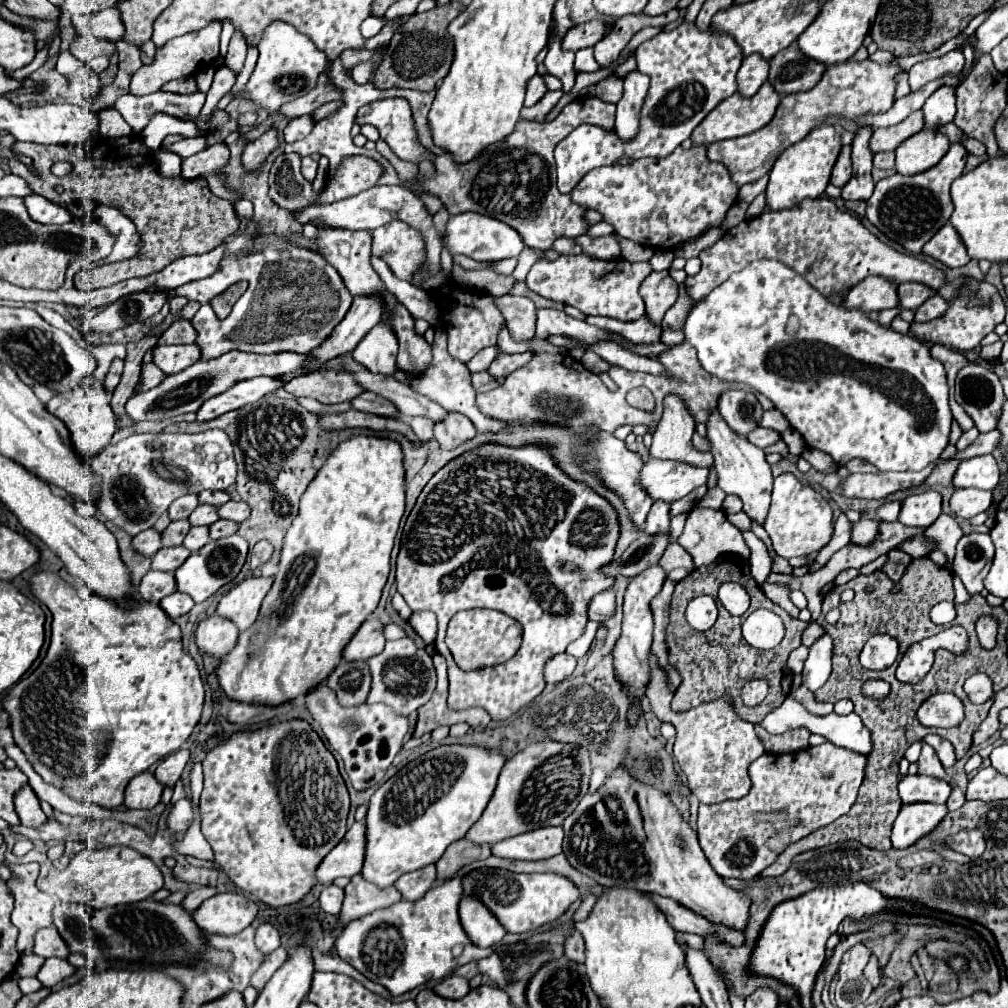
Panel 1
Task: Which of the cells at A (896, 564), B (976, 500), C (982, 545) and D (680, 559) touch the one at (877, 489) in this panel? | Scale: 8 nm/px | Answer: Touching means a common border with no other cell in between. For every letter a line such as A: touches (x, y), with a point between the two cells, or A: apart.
A: apart
B: apart
C: apart
D: apart

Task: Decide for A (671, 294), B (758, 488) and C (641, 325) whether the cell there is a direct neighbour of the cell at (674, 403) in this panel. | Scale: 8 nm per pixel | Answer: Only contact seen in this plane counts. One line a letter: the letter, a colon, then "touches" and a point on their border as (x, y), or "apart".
A: apart
B: touches (713, 457)
C: apart

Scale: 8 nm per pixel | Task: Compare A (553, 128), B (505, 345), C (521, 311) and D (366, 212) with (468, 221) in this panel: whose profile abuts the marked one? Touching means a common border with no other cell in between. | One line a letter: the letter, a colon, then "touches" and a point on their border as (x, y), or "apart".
A: touches (495, 219)
B: apart
C: apart
D: touches (442, 241)

